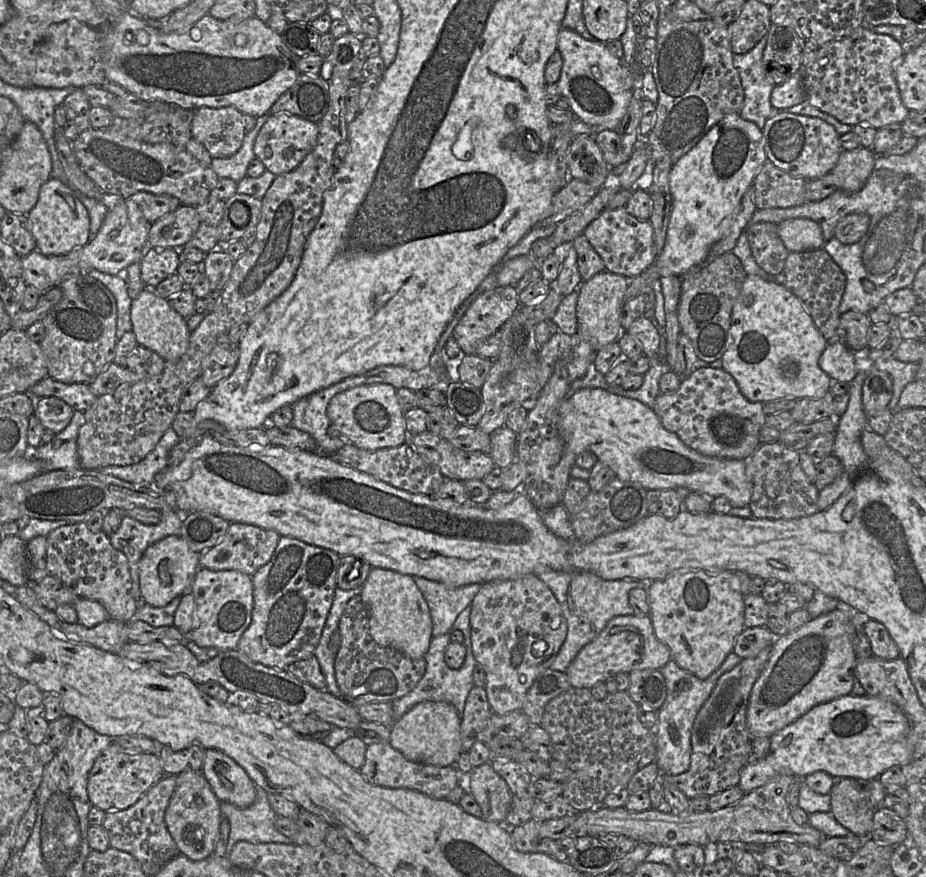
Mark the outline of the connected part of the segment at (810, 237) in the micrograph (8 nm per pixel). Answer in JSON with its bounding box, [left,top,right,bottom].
[778,218,826,252]

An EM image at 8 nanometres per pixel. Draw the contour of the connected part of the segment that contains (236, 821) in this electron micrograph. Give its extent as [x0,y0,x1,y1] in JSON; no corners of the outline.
[221,785,292,856]

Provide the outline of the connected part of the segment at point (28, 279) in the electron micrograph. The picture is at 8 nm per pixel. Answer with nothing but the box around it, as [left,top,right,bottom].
[21,199,151,291]

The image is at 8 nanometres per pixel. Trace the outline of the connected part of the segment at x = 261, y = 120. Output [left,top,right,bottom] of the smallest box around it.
[210,111,270,182]

